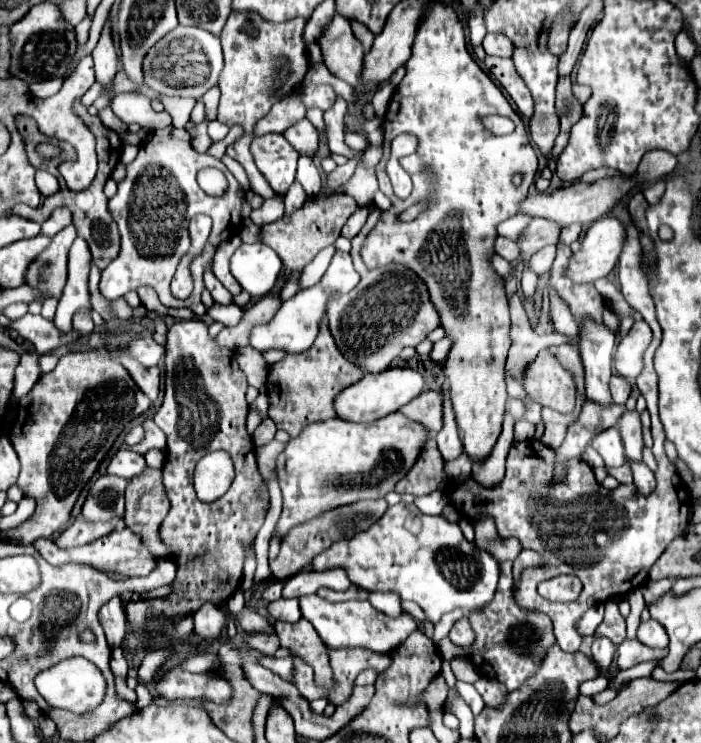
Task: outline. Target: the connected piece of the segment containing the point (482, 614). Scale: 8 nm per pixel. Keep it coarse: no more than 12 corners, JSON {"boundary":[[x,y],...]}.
{"boundary":[[511,561],[487,607],[471,611],[475,641],[441,639],[441,657],[465,657],[509,691],[555,643],[545,613],[519,609]]}

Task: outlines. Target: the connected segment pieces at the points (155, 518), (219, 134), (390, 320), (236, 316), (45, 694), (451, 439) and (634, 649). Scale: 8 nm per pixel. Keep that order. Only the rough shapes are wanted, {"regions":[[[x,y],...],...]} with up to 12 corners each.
{"regions":[[[145,467],[127,483],[125,525],[157,557],[169,511],[161,469]],[[213,119],[207,123],[209,137],[219,141],[229,133],[225,123]],[[403,265],[363,267],[331,295],[329,329],[347,361],[385,371],[439,327],[427,287]],[[213,303],[207,309],[213,321],[231,327],[243,311],[237,305]],[[83,657],[63,659],[37,675],[49,705],[91,713],[105,679]],[[447,387],[443,395],[443,431],[435,435],[445,461],[459,457],[455,411]],[[637,639],[619,647],[619,669],[663,659],[667,649],[651,649]]]}

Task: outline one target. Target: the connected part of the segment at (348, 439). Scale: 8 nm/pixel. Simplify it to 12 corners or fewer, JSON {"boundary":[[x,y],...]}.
{"boundary":[[397,411],[305,425],[277,457],[275,535],[387,495],[427,433]]}

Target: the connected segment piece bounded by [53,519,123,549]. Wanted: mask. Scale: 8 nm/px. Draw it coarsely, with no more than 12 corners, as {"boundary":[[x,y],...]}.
{"boundary":[[75,519],[53,543],[61,549],[91,543],[121,527],[109,523],[85,523]]}

